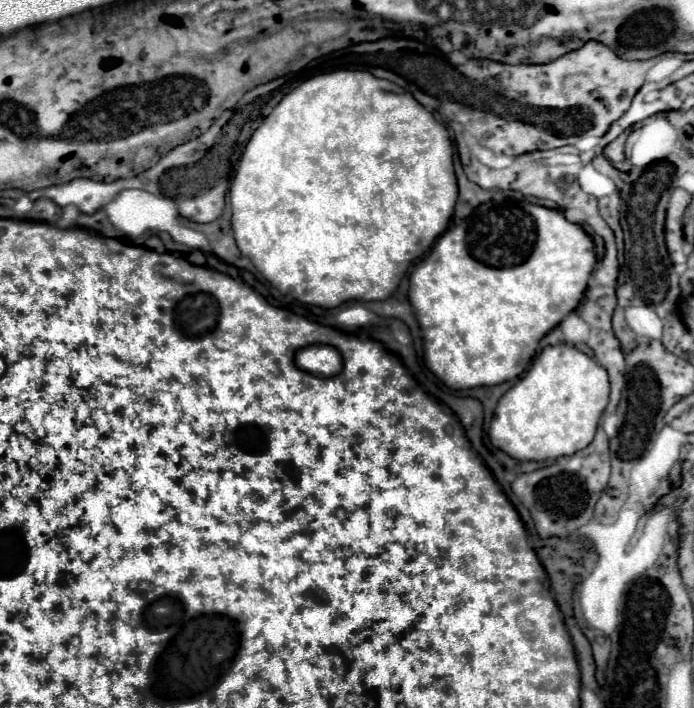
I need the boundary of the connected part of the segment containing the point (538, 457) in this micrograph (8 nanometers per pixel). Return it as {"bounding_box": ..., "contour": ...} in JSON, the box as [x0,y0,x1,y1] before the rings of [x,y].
{"bounding_box":[488,345,608,461],"contour":[[[572,345],[544,347],[544,351],[532,361],[532,367],[518,379],[518,383],[500,397],[488,429],[490,441],[518,461],[548,461],[564,455],[574,455],[594,439],[600,415],[608,405],[608,395],[608,373],[604,367],[600,367],[600,363]]]}

